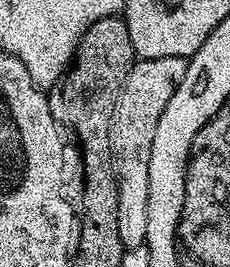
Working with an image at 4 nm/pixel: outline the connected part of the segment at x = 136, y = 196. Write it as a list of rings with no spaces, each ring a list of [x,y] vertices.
[[[185,57],[135,60],[118,92],[110,124],[110,154],[118,184],[116,224],[123,250],[141,250],[145,246],[148,235],[148,163],[152,163],[152,139],[156,139],[156,123],[160,123],[160,115],[164,115],[168,99],[176,95],[176,87],[180,87],[184,79],[187,64]]]

